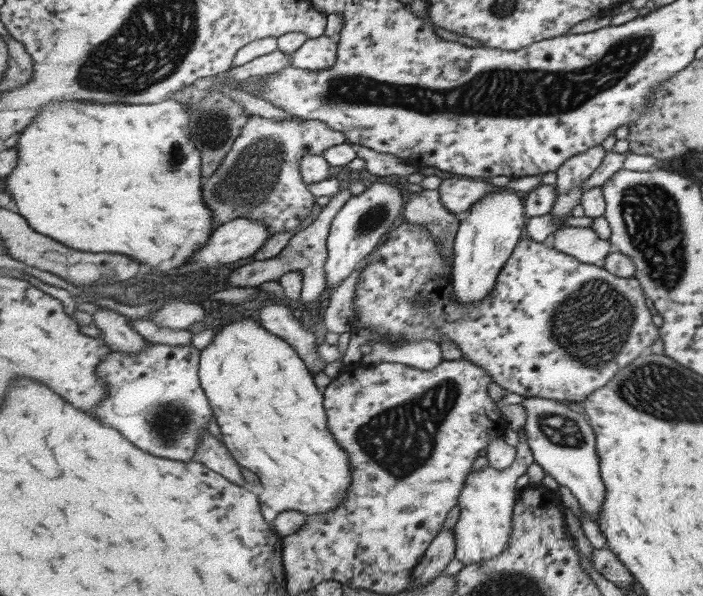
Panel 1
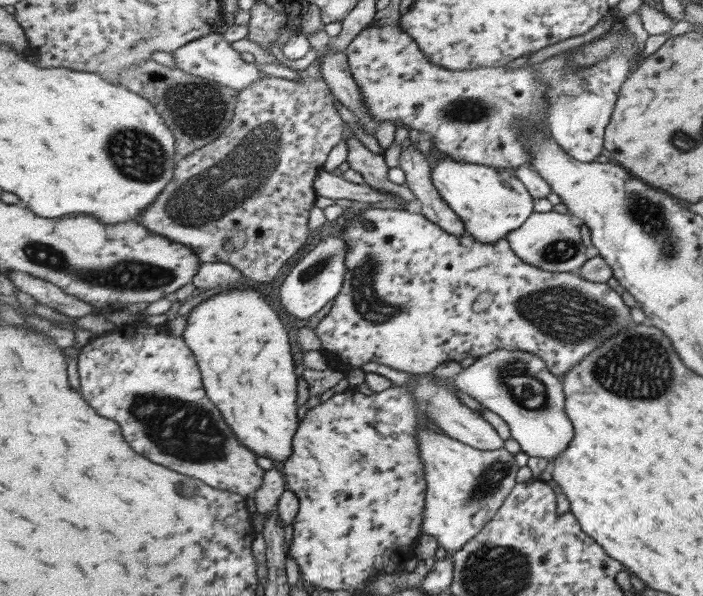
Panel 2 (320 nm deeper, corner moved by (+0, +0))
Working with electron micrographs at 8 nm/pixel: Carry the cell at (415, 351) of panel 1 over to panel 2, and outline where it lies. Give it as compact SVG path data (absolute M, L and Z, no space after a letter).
M513 348L492 352L462 369L455 380L463 393L509 423L512 438L529 456L553 462L575 439L576 427L568 415L563 379L553 374L545 360L533 353Z

